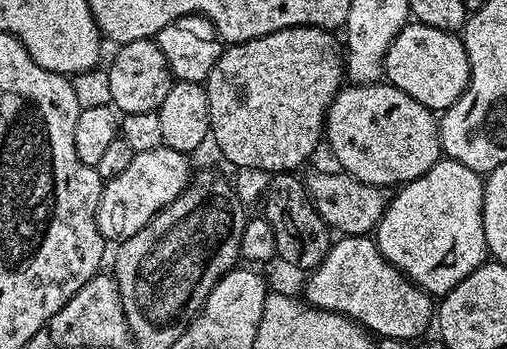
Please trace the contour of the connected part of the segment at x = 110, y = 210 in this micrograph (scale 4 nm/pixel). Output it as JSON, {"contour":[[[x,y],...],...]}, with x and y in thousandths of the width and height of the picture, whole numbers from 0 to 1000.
{"contour":[[[318,418],[266,438],[256,476],[249,476],[241,499],[211,516],[189,593],[189,645],[207,691],[235,693],[272,670],[272,659],[280,659],[308,610],[335,590],[335,579],[373,533],[371,458],[373,438]]]}

